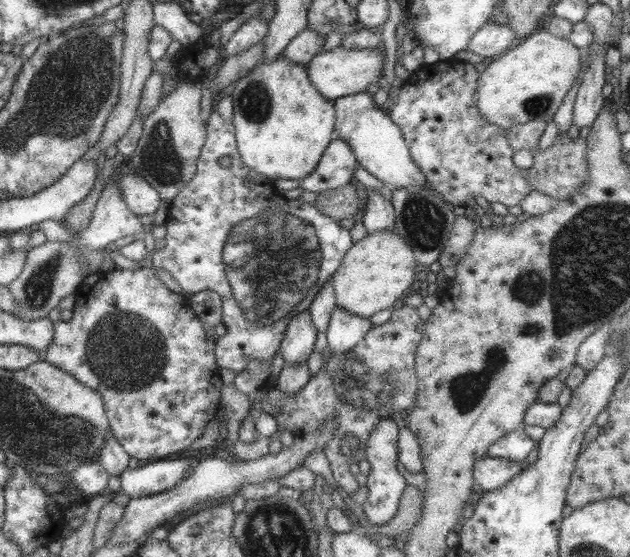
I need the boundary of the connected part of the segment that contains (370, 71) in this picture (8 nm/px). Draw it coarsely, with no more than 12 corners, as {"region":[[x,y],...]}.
{"region":[[381,45],[318,52],[305,68],[328,100],[380,81]]}

